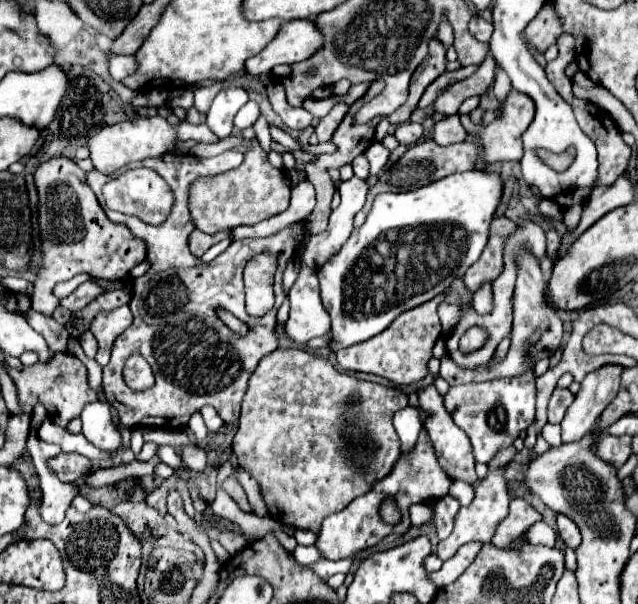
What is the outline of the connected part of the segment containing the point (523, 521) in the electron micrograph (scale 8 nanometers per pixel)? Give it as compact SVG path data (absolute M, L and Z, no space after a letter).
M511 498L509 504L509 514L499 522L495 534L493 534L493 544L499 548L509 546L523 530L527 530L531 524L539 522L541 514L535 512L525 500L521 498Z

